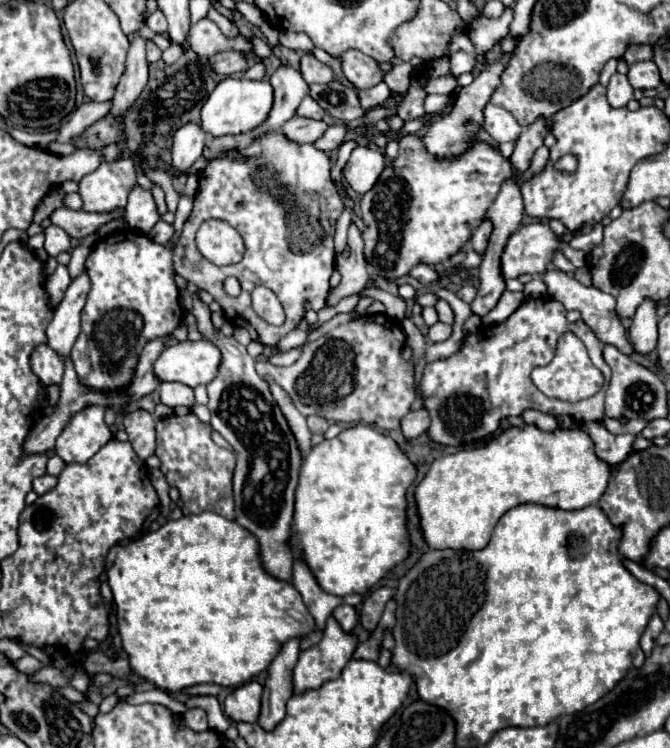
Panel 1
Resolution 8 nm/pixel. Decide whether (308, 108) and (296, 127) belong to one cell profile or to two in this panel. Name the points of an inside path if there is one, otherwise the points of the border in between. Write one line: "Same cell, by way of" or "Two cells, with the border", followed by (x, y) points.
Two cells, with the border (296, 115), (302, 116), (303, 118), (310, 118), (313, 120), (323, 119)

